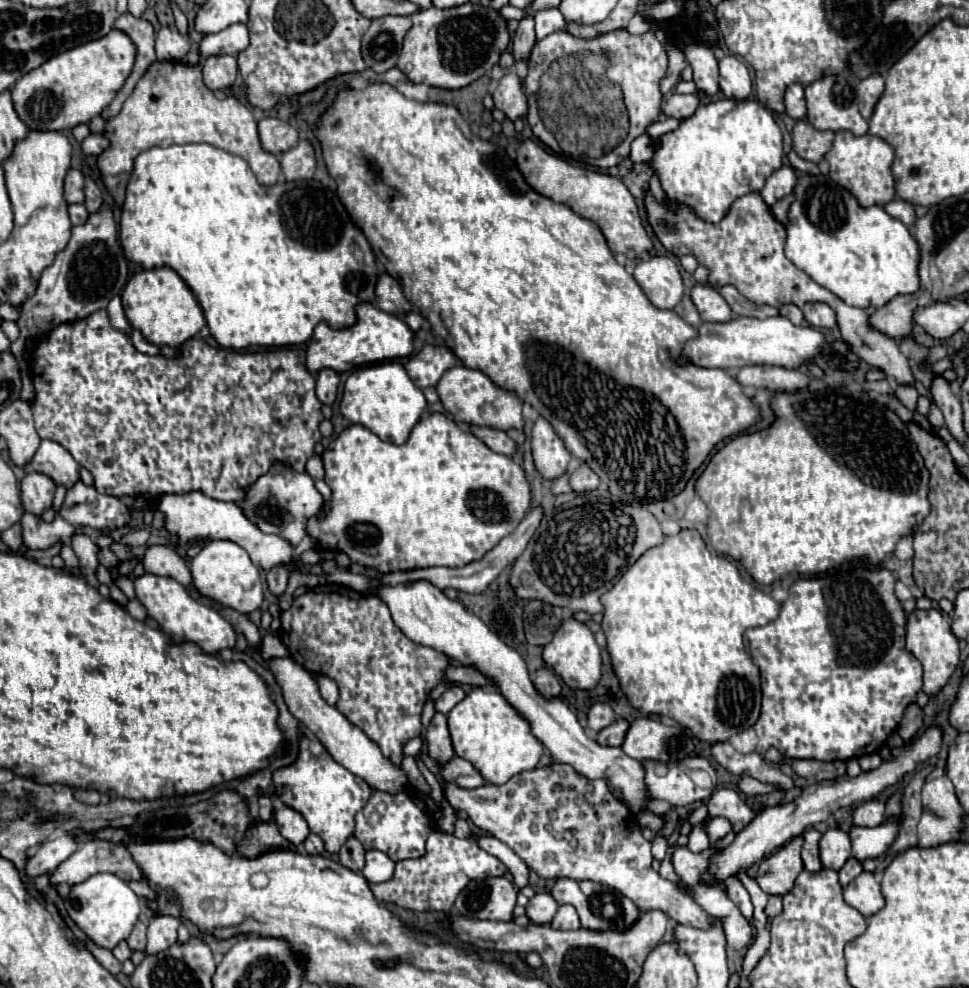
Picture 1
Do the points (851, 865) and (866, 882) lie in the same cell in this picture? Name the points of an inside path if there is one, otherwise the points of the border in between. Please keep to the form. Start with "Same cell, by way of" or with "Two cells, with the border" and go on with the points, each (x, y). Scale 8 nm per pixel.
Two cells, with the border (843, 888), (848, 887), (860, 873), (863, 873), (863, 870)

